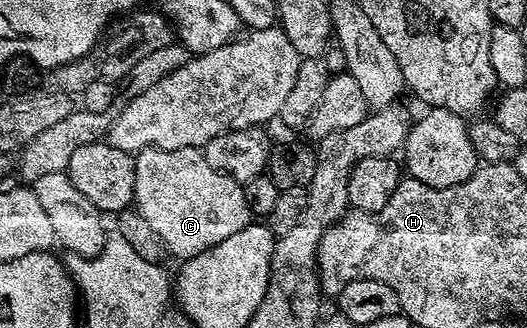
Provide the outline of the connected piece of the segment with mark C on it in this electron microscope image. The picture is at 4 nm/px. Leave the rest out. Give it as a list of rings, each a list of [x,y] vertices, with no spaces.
[[[144,148],[135,153],[135,157],[134,207],[146,222],[150,222],[173,257],[189,260],[253,223],[244,185],[214,170],[214,166],[206,162],[201,149]]]

